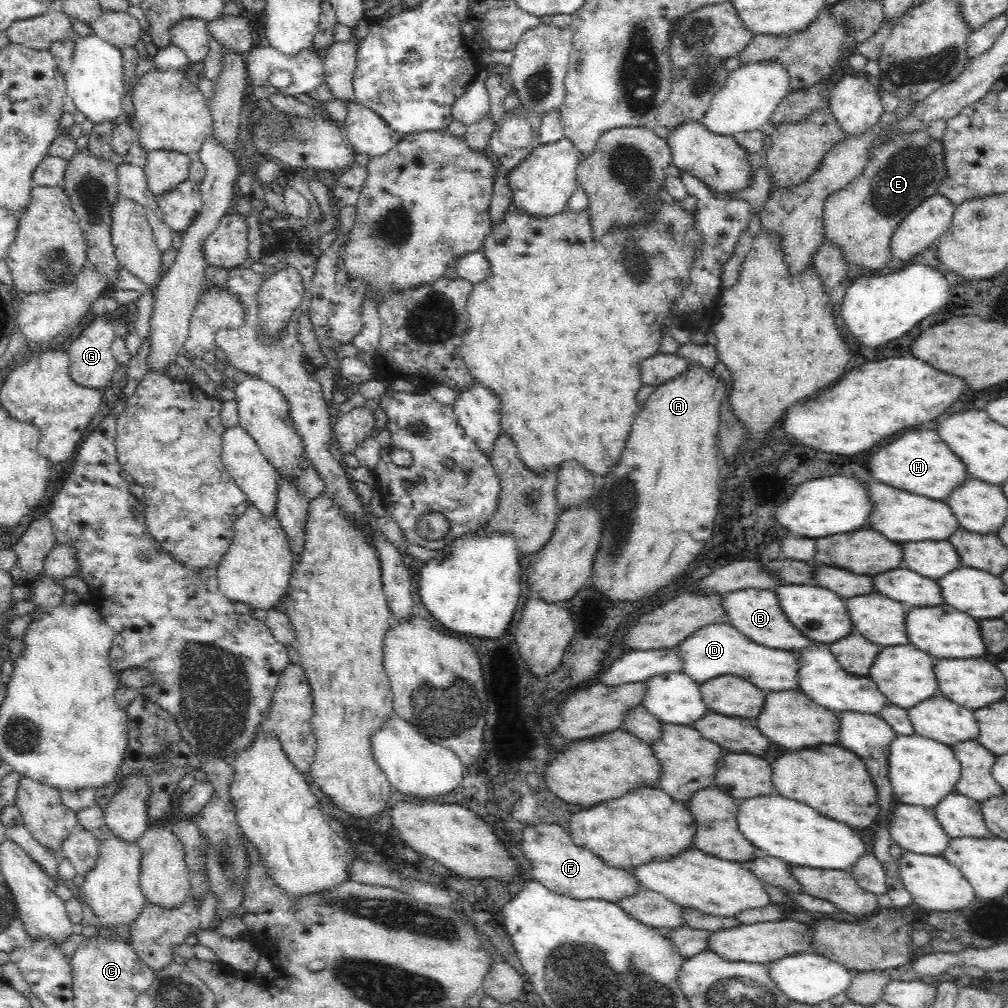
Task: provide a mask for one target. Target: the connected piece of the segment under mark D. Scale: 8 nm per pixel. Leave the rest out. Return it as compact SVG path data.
M726 622L708 624L698 628L696 632L692 633L692 636L685 637L684 640L680 641L680 644L673 650L676 651L676 658L680 659L680 672L688 675L697 683L702 683L716 676L736 675L756 685L763 692L778 692L781 689L799 690L796 684L796 655L793 652L756 644L756 641L740 634L736 628Z

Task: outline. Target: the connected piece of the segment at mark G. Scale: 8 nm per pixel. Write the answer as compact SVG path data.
M111 316L96 317L88 328L70 344L67 352L70 358L69 374L72 380L88 388L106 389L118 368L112 353L112 344L116 340L115 328L116 323Z

